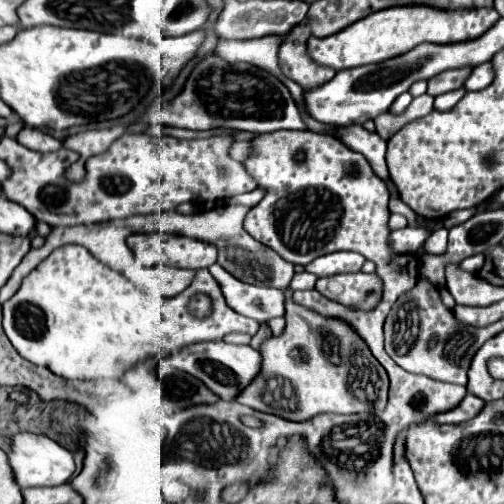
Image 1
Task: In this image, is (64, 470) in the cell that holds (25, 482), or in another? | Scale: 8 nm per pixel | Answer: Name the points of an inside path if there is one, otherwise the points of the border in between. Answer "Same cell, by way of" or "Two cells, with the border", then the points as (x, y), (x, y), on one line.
Same cell, by way of (44, 481)

